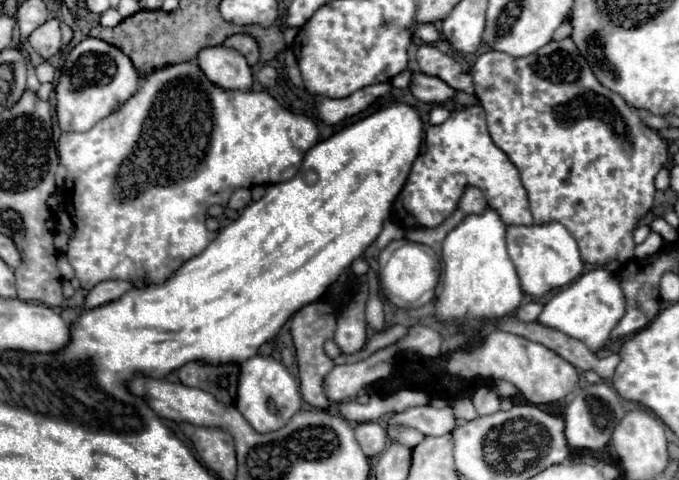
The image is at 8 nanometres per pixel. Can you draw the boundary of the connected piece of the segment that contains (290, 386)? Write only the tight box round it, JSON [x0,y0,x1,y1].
[236,356,302,432]

